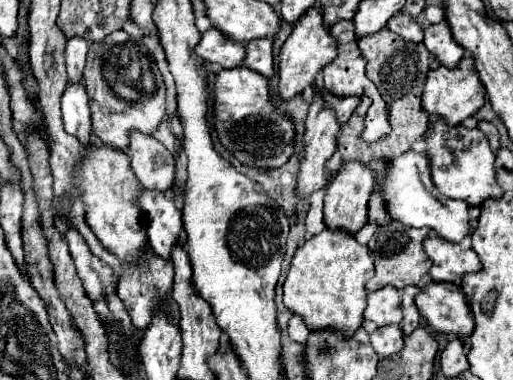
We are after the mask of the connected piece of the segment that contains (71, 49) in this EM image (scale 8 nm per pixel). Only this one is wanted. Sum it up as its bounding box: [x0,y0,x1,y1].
[65,38,89,84]

